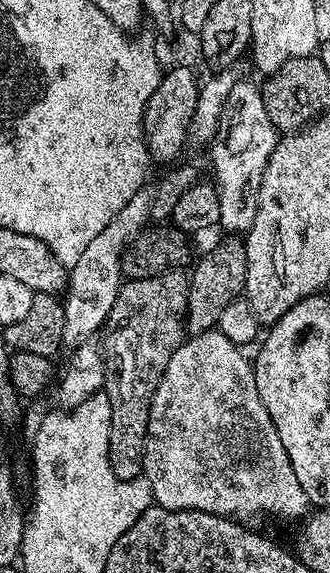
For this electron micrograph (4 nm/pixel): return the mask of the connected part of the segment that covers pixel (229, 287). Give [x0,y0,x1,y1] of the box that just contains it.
[186,238,246,336]

